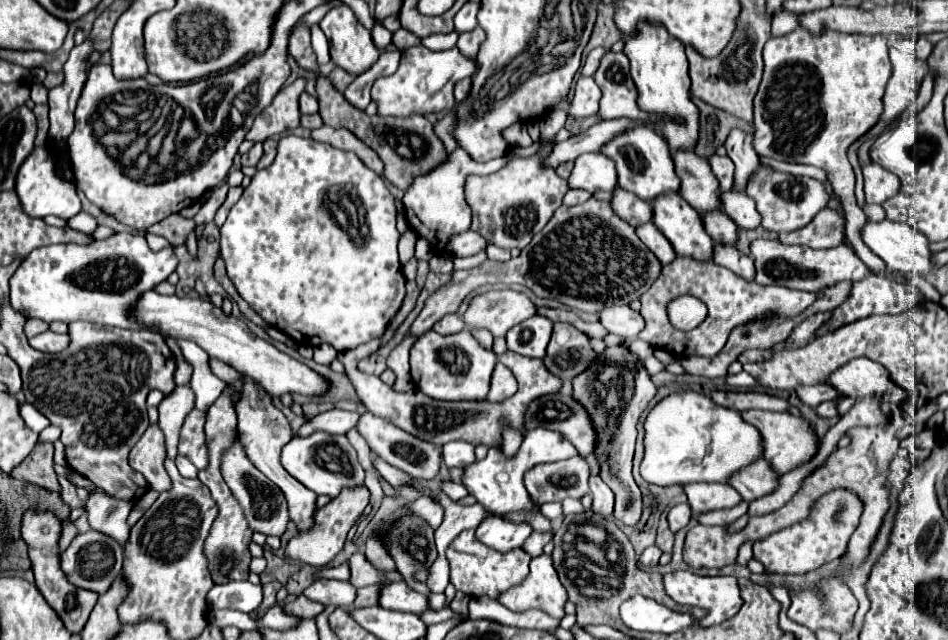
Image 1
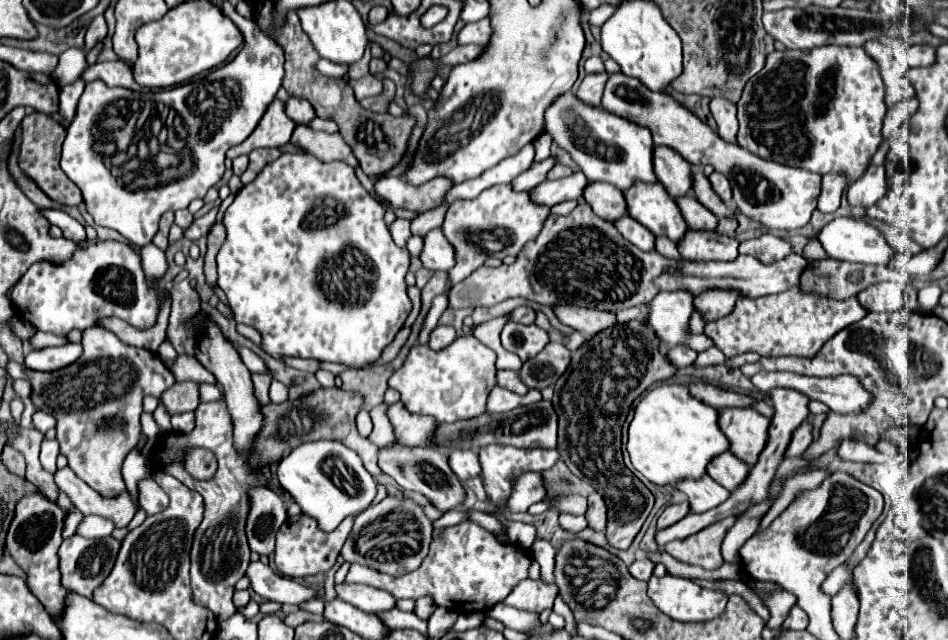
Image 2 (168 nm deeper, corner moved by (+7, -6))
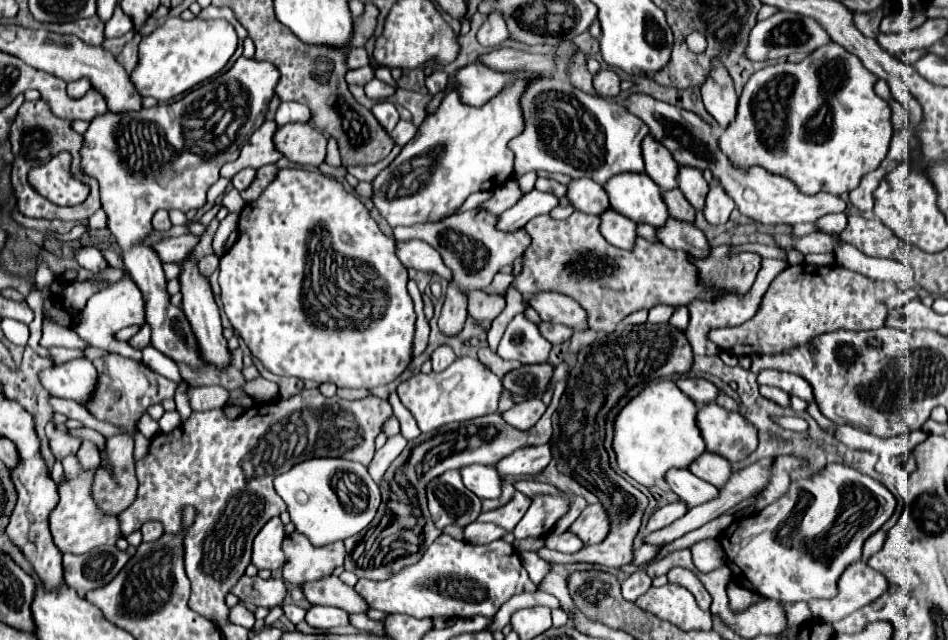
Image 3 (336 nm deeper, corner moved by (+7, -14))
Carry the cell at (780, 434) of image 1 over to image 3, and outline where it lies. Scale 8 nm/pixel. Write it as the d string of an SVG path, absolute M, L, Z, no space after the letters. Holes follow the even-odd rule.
M706 404L706 406L700 408L700 412L698 412L698 426L700 426L702 438L706 440L708 452L720 454L722 458L726 458L730 462L746 460L758 446L758 430L756 430L756 426L750 424L748 420L744 420L742 414L728 412L726 408L722 408L718 404Z

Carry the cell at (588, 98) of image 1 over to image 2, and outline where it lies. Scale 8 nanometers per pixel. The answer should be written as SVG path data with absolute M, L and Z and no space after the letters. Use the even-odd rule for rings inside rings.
M600 72L600 74L586 74L576 96L586 102L586 104L592 104L592 106L600 106L600 100L602 100L602 88L606 84L606 76L608 72Z

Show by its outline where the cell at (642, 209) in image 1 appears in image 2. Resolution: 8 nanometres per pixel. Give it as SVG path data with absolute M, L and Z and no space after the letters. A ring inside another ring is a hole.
M588 182L582 196L590 204L592 212L604 220L616 222L618 218L626 216L626 200L622 198L622 192L612 184Z

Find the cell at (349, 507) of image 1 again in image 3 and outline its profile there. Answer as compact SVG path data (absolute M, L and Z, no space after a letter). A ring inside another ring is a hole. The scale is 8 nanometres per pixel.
M298 530L284 538L282 550L286 554L284 580L292 584L306 584L320 578L326 578L334 568L344 562L344 542L334 542L328 546L312 546L306 536Z

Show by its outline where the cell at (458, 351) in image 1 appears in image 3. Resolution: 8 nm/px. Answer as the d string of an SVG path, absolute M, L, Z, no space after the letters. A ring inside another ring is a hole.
M470 356L456 358L444 372L418 372L396 388L402 404L412 412L422 432L430 432L450 422L464 422L486 414L494 414L498 410L498 398L502 390L502 380L496 374L492 374L488 366Z

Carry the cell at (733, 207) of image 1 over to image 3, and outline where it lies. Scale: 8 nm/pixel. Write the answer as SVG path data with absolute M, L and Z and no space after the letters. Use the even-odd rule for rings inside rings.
M680 168L680 172L678 172L678 188L682 190L682 194L686 196L686 200L696 210L704 210L708 184L702 178L702 172L698 172L694 168Z

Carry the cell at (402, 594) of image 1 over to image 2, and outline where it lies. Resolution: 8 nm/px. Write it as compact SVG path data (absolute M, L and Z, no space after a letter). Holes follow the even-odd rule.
M342 582L342 584L336 584L334 590L340 600L344 600L364 612L376 614L376 612L394 608L394 596L390 596L388 592L382 592L378 588L372 588L372 586Z

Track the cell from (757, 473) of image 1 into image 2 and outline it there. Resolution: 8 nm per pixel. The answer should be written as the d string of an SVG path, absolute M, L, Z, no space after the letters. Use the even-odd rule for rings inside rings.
M724 452L722 456L716 456L714 460L710 460L710 464L706 466L706 472L718 482L722 484L726 490L734 490L738 488L746 476L748 476L748 466L738 460L732 452Z

